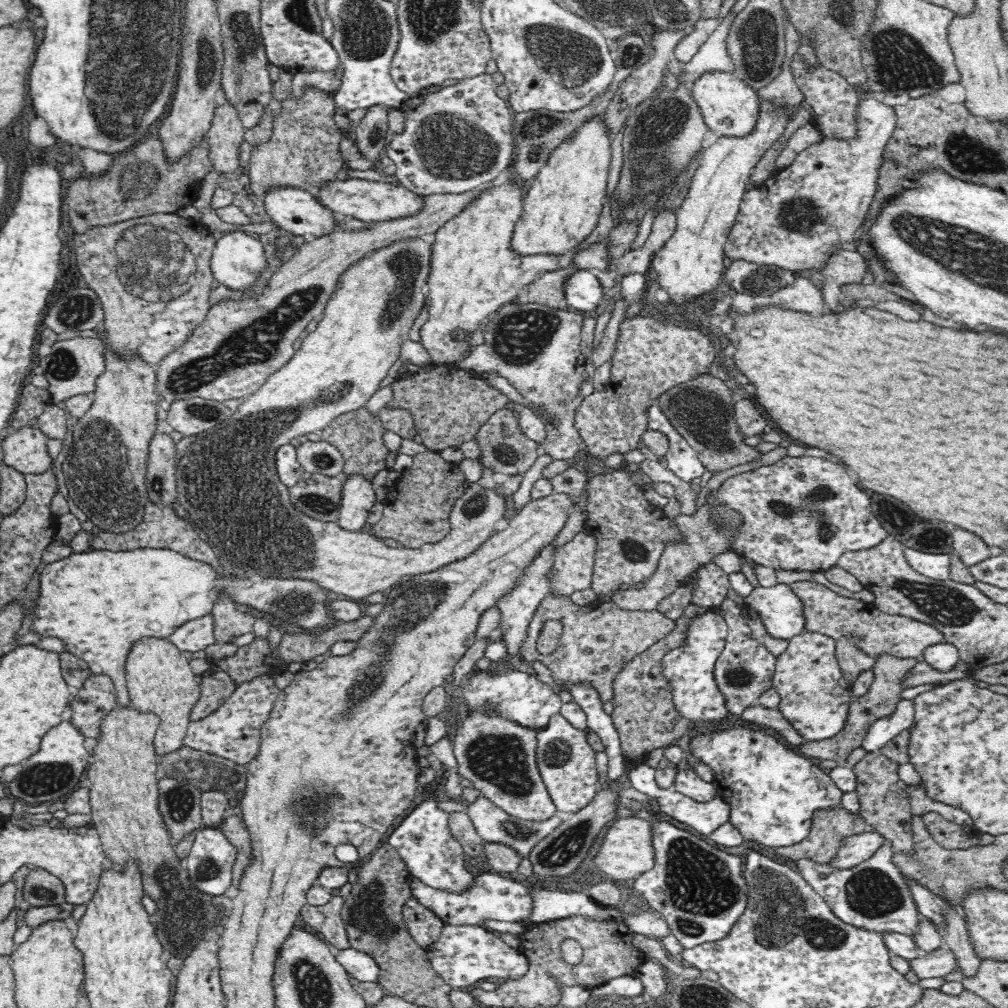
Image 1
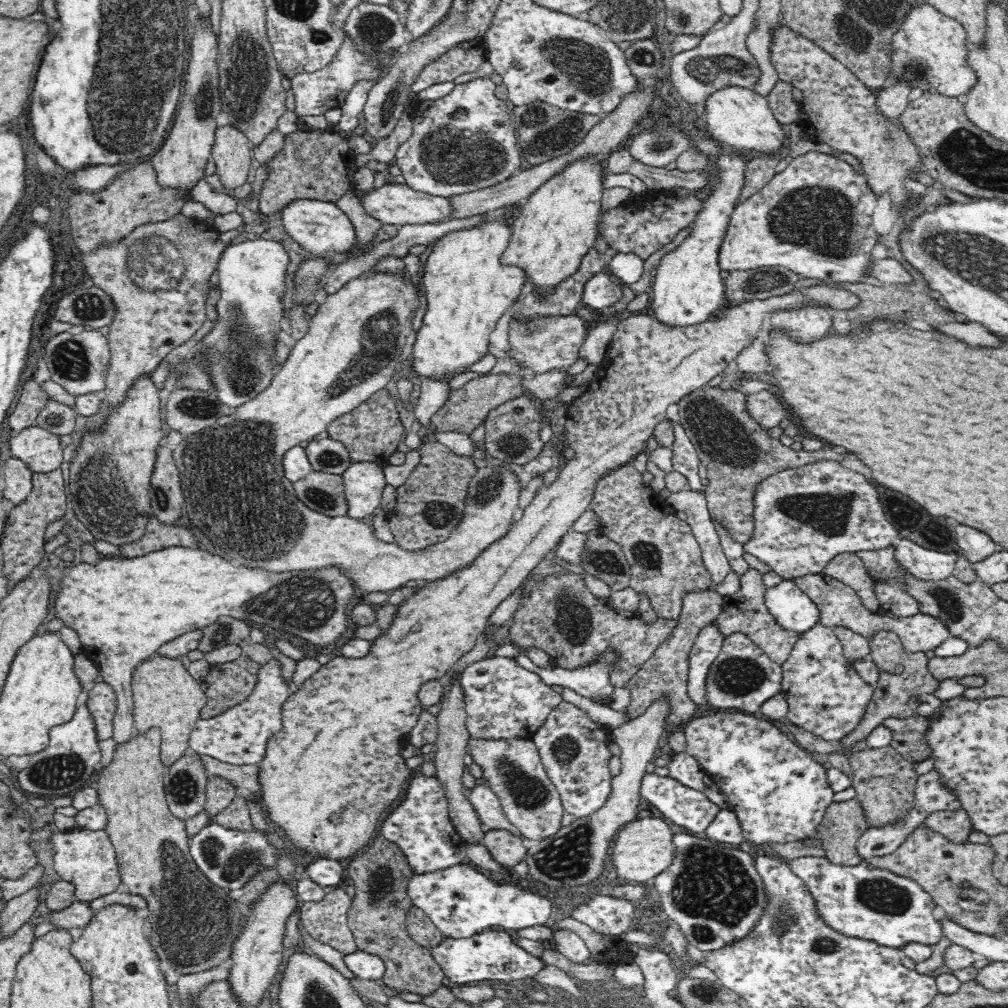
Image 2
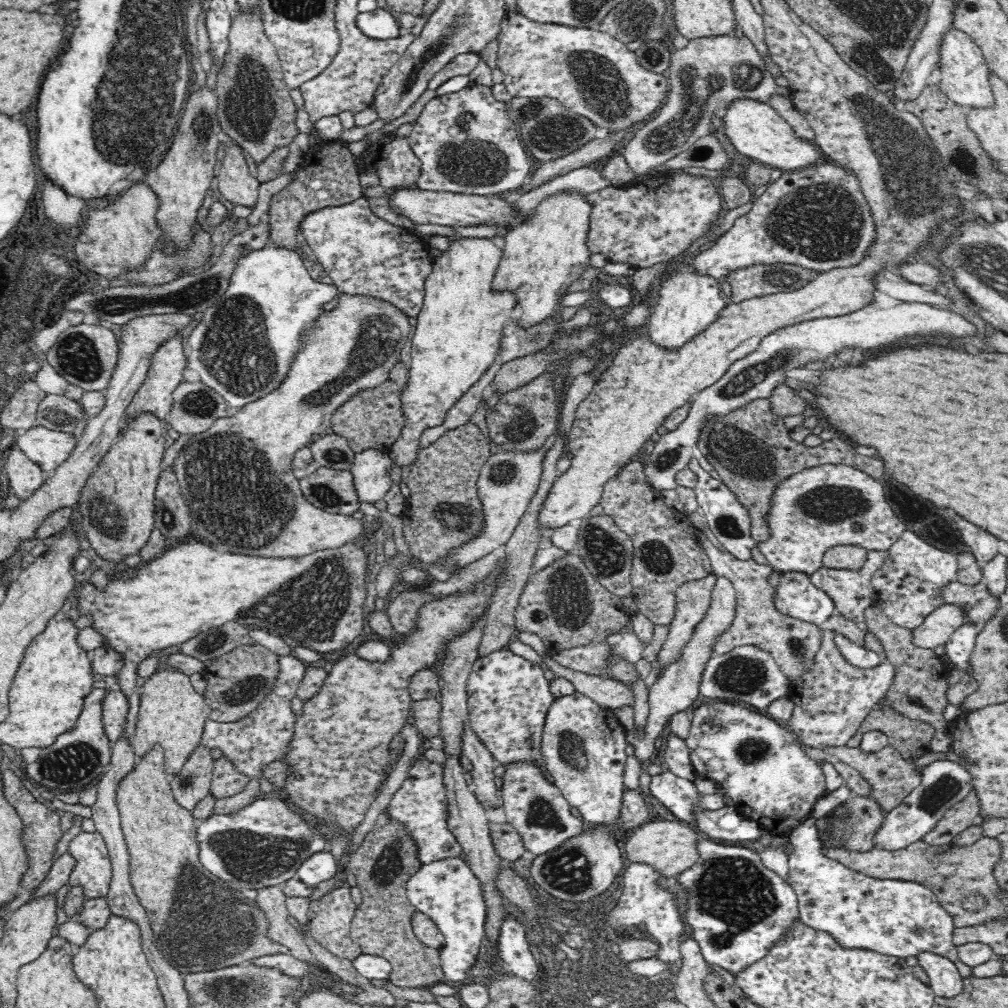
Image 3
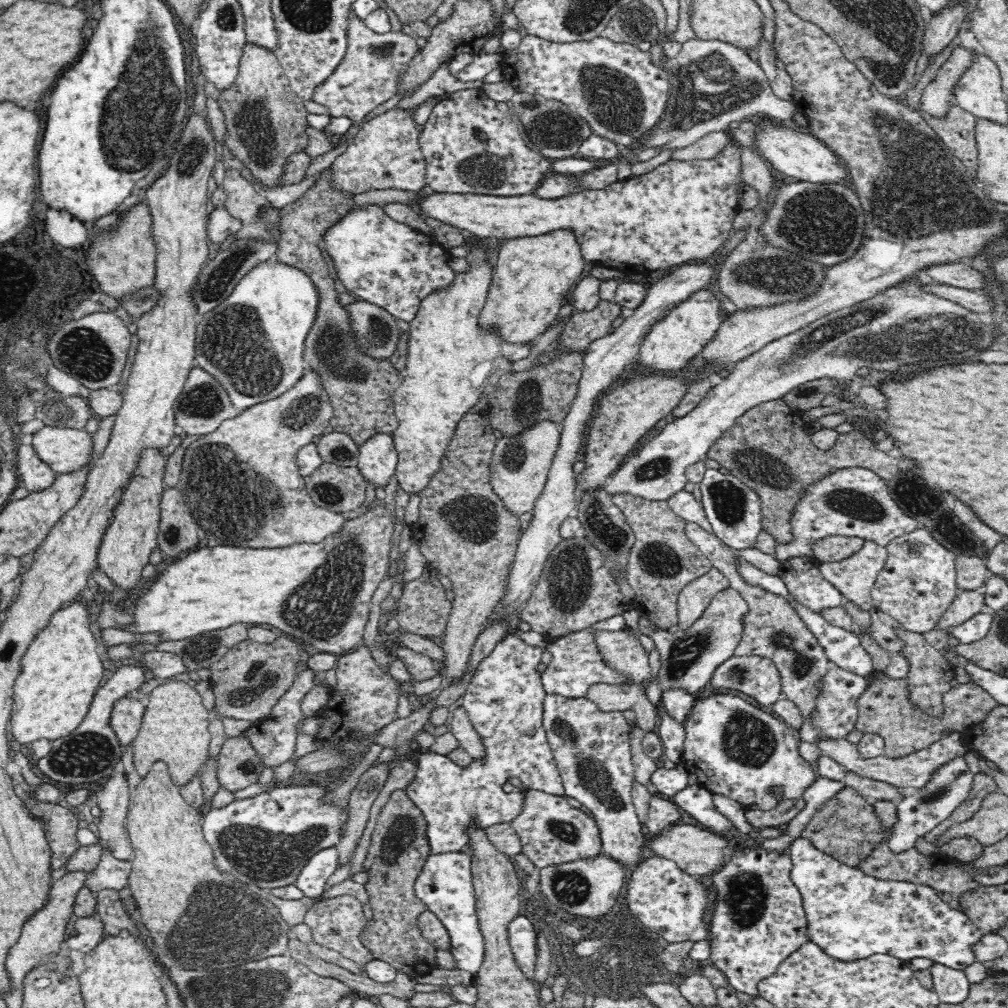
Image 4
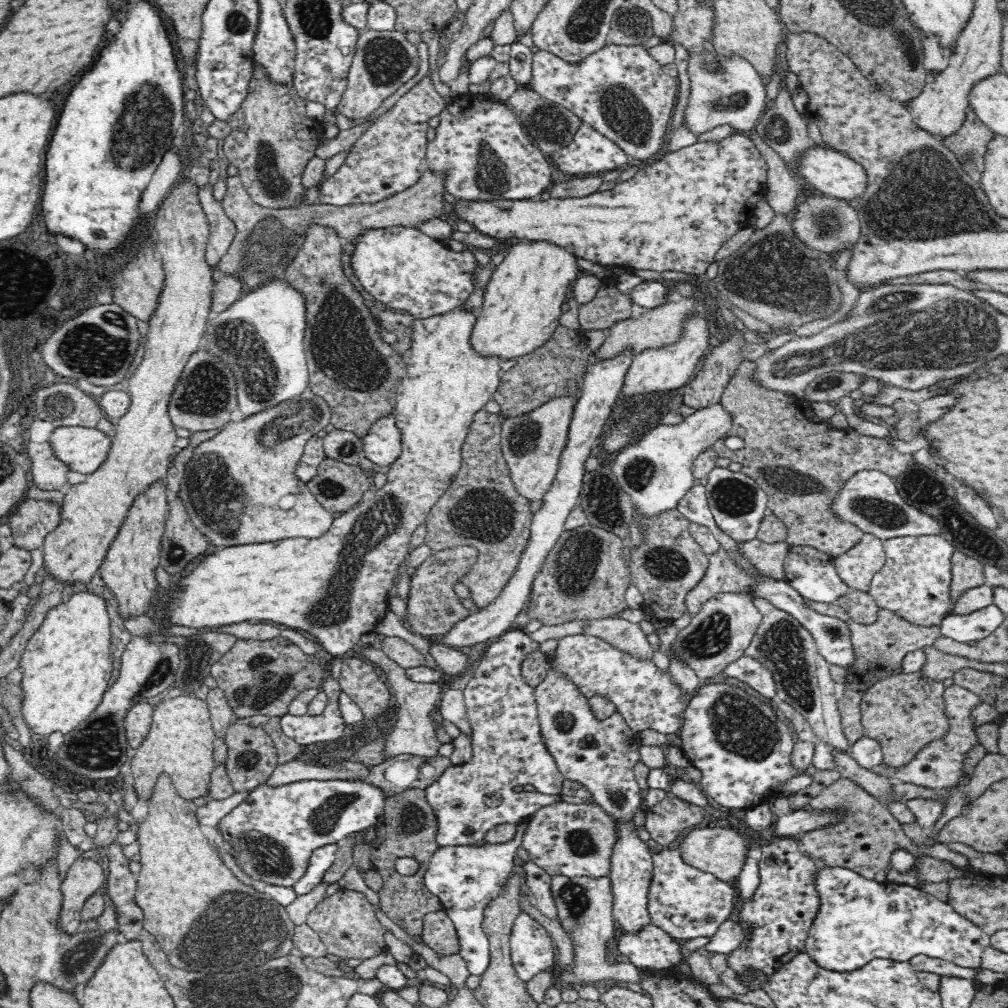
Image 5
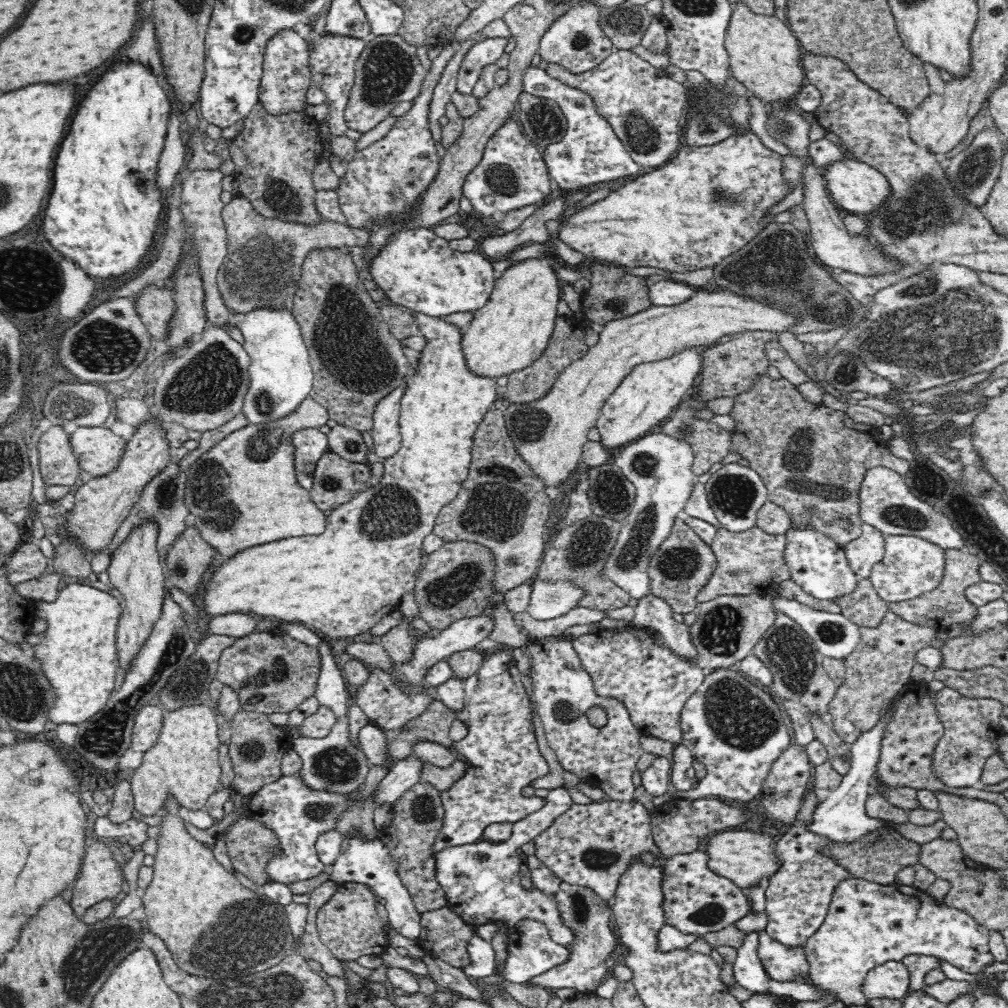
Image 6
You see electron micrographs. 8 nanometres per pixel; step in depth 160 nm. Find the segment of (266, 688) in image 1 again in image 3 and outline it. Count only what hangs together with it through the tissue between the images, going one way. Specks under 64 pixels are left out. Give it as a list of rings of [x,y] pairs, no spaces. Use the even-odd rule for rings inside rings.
[[[294,654],[279,658],[278,676],[266,698],[256,706],[256,710],[234,722],[206,720],[200,736],[200,744],[208,747],[208,750],[219,748],[222,757],[232,761],[232,765],[240,773],[249,777],[256,777],[266,764],[278,761],[278,758],[282,758],[288,752],[288,744],[294,734],[296,717],[290,707],[290,700],[297,695],[298,686],[304,678],[304,670],[307,666],[307,663],[300,661]]]

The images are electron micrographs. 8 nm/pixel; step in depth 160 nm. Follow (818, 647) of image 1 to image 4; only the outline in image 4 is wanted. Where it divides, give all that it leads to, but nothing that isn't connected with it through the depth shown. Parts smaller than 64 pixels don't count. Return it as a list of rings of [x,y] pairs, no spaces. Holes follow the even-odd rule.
[[[896,654],[891,658],[890,665],[884,670],[872,670],[870,674],[860,676],[836,666],[829,660],[828,672],[818,682],[820,694],[816,696],[816,706],[812,708],[810,716],[802,718],[802,724],[798,728],[801,740],[818,744],[823,740],[846,739],[848,734],[856,729],[855,726],[859,717],[857,700],[867,690],[868,685],[872,681],[883,679],[884,677],[894,680],[906,679],[908,666],[907,658]]]

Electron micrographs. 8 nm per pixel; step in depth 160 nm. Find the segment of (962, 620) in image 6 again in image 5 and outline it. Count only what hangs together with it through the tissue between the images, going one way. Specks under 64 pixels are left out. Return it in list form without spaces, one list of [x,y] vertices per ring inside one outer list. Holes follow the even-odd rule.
[[[955,552],[952,556],[952,582],[950,586],[950,599],[953,605],[964,592],[970,588],[986,585],[984,581],[983,565],[974,558]]]

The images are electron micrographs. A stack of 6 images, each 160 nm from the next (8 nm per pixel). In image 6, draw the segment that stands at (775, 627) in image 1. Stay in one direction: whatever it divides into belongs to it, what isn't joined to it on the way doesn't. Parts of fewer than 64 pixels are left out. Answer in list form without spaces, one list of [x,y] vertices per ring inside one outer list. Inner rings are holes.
[[[795,530],[786,532],[785,564],[788,565],[791,580],[804,592],[818,600],[834,601],[851,594],[857,586],[858,577],[846,559],[843,548],[836,545],[829,536],[815,530]]]

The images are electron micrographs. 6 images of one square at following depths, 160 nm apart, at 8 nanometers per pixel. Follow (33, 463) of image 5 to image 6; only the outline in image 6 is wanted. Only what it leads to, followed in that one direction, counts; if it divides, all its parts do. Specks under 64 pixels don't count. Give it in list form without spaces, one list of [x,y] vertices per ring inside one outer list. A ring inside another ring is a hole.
[[[52,425],[35,444],[41,477],[48,486],[72,486],[78,478],[78,463],[68,436],[60,425]]]

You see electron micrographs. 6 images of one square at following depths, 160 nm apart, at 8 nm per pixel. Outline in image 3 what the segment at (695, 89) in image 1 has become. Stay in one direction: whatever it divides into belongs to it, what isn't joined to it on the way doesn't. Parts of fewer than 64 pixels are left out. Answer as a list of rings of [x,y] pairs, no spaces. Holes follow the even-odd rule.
[[[748,98],[734,100],[722,116],[722,122],[725,136],[740,154],[783,172],[812,167],[828,159],[813,142],[798,138],[792,127],[768,103]]]

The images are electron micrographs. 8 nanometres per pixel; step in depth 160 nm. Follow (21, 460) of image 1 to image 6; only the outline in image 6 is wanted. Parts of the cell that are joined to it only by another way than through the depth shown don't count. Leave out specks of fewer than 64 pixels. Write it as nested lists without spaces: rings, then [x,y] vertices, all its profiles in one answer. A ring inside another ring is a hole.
[[[78,427],[68,439],[78,468],[92,477],[104,476],[114,470],[126,444],[126,439],[106,427]]]

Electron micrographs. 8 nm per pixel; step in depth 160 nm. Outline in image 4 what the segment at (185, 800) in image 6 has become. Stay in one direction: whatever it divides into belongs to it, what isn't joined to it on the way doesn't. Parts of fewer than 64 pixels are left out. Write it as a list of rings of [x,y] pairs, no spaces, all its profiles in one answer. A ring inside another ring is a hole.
[[[170,680],[154,688],[142,714],[142,724],[134,738],[133,764],[140,776],[146,776],[156,760],[163,760],[171,779],[178,786],[186,784],[202,769],[210,744],[209,721],[211,713],[202,705],[202,698],[194,687],[181,680]]]

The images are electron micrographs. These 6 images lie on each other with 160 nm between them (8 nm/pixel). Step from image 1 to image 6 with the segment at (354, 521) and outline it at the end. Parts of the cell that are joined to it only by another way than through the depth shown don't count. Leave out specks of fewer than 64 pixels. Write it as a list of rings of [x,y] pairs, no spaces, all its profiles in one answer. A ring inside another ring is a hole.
[[[404,385],[395,388],[380,400],[373,412],[373,426],[370,431],[374,445],[373,452],[384,460],[394,456],[401,447],[402,437],[398,422],[402,394],[404,394]]]

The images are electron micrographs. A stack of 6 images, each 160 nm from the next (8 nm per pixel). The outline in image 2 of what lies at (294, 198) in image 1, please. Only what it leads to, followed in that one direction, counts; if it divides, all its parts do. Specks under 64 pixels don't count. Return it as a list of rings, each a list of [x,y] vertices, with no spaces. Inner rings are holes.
[[[298,198],[282,206],[279,212],[284,230],[313,256],[324,256],[326,252],[346,252],[356,242],[352,222],[333,202]]]

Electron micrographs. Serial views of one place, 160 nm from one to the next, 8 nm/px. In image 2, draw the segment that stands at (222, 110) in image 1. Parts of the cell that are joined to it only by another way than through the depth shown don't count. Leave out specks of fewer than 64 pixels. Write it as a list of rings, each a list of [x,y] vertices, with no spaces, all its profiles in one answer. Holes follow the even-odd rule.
[[[227,123],[218,125],[215,132],[214,144],[212,145],[211,157],[216,164],[216,173],[220,176],[220,180],[224,187],[233,191],[239,189],[246,182],[252,156],[250,149],[253,144],[248,140],[248,137],[235,126]]]

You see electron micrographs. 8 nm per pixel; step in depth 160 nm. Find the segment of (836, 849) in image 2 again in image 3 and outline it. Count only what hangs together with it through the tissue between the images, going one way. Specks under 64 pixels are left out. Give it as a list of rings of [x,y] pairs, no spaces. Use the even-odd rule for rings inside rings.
[[[856,796],[833,810],[842,811],[842,814],[828,826],[828,839],[838,840],[841,848],[850,852],[872,850],[872,838],[885,818],[882,807],[870,797]]]

